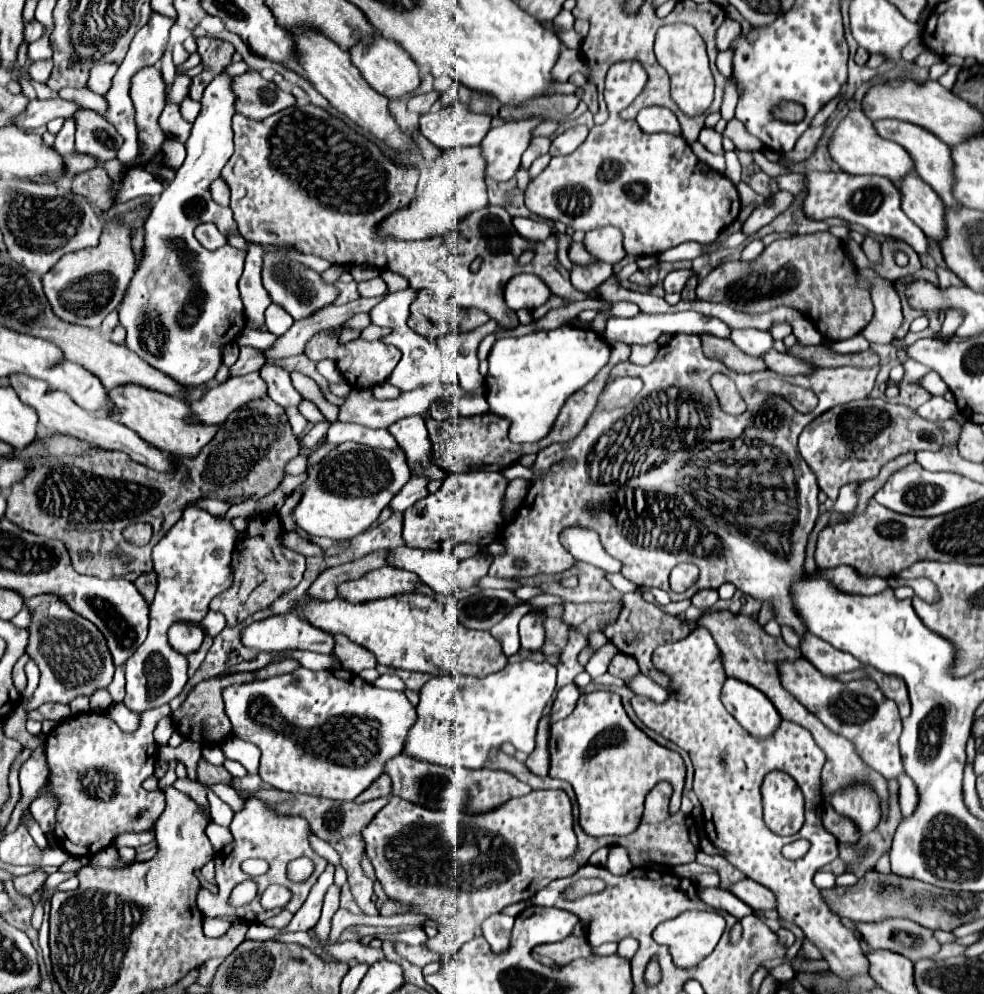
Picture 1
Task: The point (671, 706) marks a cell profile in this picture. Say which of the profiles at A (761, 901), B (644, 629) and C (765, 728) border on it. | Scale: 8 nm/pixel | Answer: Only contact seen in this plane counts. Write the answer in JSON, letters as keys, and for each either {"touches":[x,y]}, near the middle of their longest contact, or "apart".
{"A":{"touches":[766,887]},"B":{"touches":[657,670]},"C":{"touches":[738,721]}}

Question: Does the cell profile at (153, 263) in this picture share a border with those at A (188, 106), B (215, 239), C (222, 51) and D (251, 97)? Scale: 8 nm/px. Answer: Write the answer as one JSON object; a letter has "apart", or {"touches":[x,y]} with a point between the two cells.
{"A":{"touches":[198,112]},"B":{"touches":[201,243]},"C":{"touches":[209,83]},"D":{"touches":[235,94]}}

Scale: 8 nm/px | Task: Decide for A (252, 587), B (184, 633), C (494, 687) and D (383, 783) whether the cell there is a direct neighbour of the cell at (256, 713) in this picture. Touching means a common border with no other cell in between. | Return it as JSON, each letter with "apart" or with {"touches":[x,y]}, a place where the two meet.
{"A":"apart","B":"apart","C":{"touches":[410,729]},"D":{"touches":[368,787]}}

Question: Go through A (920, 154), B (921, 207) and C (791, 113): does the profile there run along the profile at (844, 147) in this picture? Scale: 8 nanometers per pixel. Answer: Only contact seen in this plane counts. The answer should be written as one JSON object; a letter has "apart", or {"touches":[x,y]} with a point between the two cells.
{"A":{"touches":[895,142]},"B":{"touches":[904,176]},"C":"apart"}

